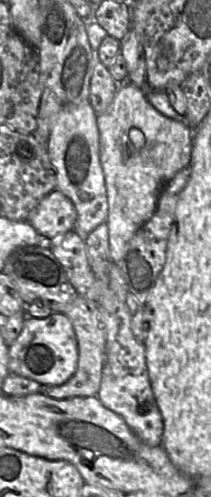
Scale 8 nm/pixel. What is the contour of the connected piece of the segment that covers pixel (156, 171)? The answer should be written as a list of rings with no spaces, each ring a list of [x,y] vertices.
[[[125,82],[124,84],[121,84],[119,86],[116,95],[108,109],[104,113],[97,116],[97,125],[100,136],[100,161],[105,177],[105,186],[108,201],[108,218],[106,222],[108,225],[109,250],[112,261],[114,263],[117,263],[122,260],[125,254],[125,248],[130,239],[155,213],[158,197],[163,187],[176,175],[177,172],[190,165],[193,143],[193,130],[189,127],[188,124],[184,124],[181,121],[173,120],[161,114],[148,101],[143,90],[129,82]]]

